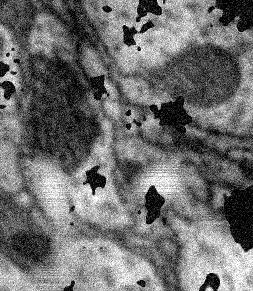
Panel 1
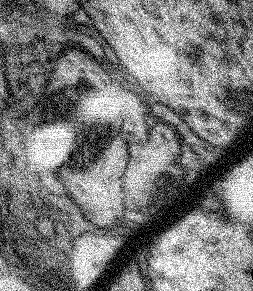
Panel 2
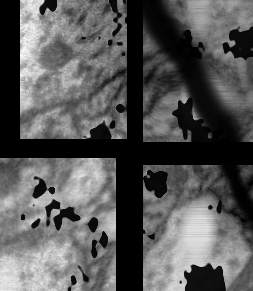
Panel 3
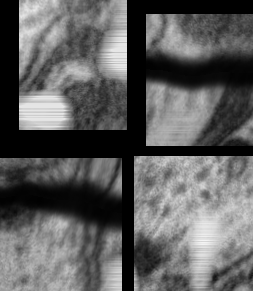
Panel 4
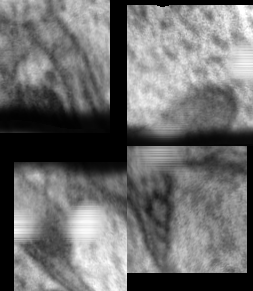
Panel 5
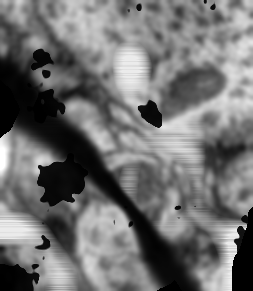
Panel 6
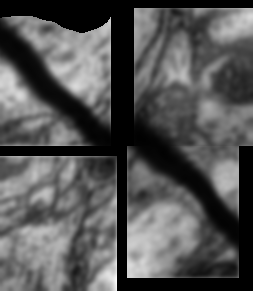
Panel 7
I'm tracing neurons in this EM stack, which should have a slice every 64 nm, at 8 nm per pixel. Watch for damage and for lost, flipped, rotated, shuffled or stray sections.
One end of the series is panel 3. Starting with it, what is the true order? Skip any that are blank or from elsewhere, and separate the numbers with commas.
3, 4, 2, 6, 5, 1, 7

